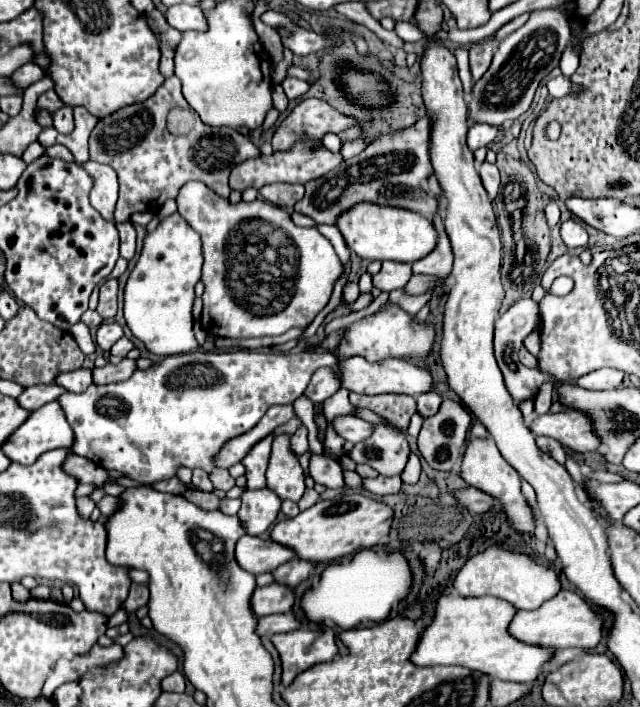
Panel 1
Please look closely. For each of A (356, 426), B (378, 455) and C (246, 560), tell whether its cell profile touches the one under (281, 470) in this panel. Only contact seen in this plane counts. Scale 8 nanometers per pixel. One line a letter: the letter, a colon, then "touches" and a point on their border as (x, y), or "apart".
A: apart
B: apart
C: apart

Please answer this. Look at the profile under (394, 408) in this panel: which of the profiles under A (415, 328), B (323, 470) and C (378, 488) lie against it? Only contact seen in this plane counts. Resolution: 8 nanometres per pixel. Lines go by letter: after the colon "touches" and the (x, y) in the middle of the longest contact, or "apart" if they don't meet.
A: apart
B: apart
C: apart

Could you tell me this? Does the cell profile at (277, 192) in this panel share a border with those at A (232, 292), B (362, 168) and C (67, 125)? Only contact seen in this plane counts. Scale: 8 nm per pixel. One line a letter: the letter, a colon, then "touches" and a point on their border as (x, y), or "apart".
A: touches (277, 205)
B: touches (301, 198)
C: apart

